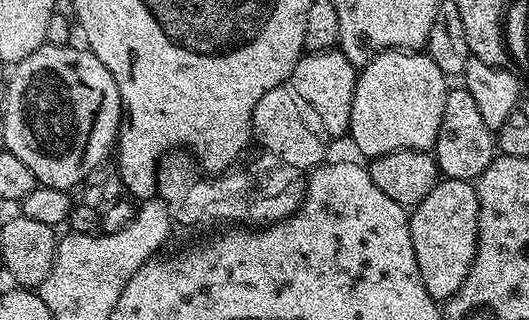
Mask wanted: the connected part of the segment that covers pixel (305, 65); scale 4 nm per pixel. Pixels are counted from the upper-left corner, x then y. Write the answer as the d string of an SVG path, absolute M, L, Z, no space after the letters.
M332 49L313 51L301 56L293 69L289 83L309 111L309 106L311 106L310 114L314 116L322 130L324 127L331 135L346 136L351 130L351 110L353 109L356 78L356 64L350 63L343 56L342 51Z

